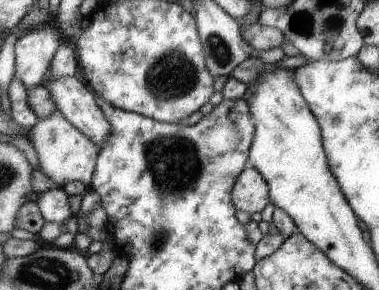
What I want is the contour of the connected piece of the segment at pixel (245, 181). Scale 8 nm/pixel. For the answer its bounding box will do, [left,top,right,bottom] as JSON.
[233,165,270,215]

